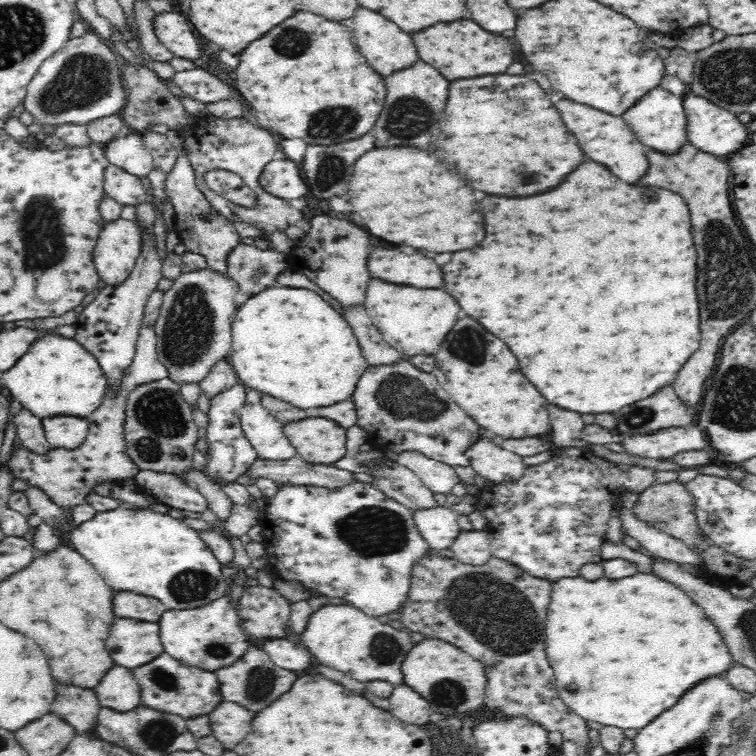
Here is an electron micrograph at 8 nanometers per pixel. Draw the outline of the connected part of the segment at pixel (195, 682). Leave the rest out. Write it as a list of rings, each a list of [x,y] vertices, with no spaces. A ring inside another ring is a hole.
[[[162,654],[154,662],[144,664],[142,668],[134,668],[132,674],[140,684],[142,704],[158,712],[168,712],[188,718],[188,716],[208,714],[220,702],[220,690],[216,688],[216,678],[212,672],[200,668],[188,668],[170,654]]]

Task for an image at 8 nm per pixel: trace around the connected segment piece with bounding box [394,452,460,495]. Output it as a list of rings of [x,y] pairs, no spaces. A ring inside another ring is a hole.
[[[408,452],[396,456],[394,460],[409,468],[432,492],[448,495],[454,486],[458,486],[458,475],[449,465],[428,459],[418,453]]]

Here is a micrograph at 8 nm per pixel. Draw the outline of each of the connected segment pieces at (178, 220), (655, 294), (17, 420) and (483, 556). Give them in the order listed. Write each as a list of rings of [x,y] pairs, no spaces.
[[[180,155],[176,166],[168,174],[165,182],[168,198],[176,212],[174,216],[174,230],[181,242],[191,253],[205,258],[208,272],[226,277],[228,272],[228,256],[241,243],[241,238],[234,227],[234,223],[218,216],[210,207],[203,194],[196,188],[194,173],[187,160]]]
[[[584,162],[580,168],[570,172],[566,180],[554,188],[552,192],[524,198],[524,200],[506,200],[498,196],[486,196],[480,202],[484,214],[484,240],[470,248],[454,252],[450,262],[444,264],[442,270],[442,288],[450,292],[460,308],[478,324],[482,324],[490,334],[498,336],[516,356],[518,366],[526,380],[536,386],[536,390],[554,406],[578,412],[578,414],[614,414],[624,406],[650,398],[660,388],[672,384],[688,362],[688,358],[700,346],[700,330],[698,330],[698,304],[696,304],[696,288],[694,288],[694,274],[696,274],[696,252],[690,240],[690,216],[684,200],[672,192],[656,190],[656,188],[636,188],[628,186],[622,180],[616,180],[606,168],[598,164]]]
[[[21,410],[12,421],[24,451],[30,451],[30,454],[40,458],[47,458],[51,454],[50,445],[41,429],[42,420],[33,418],[26,411]]]
[[[485,530],[461,531],[451,546],[453,559],[470,566],[480,566],[492,558],[492,546]]]

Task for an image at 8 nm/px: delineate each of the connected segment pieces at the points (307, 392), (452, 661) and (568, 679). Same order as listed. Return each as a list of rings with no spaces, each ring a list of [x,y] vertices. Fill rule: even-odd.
[[[265,288],[244,302],[232,324],[232,366],[242,385],[258,388],[298,408],[346,400],[369,367],[348,322],[308,288]]]
[[[425,638],[419,642],[404,660],[404,678],[406,678],[406,684],[416,688],[416,692],[420,692],[430,702],[430,713],[445,714],[446,717],[453,715],[462,717],[465,712],[480,708],[484,702],[487,685],[485,666],[467,652],[443,640]]]
[[[636,571],[632,576],[624,576],[620,580],[606,580],[606,578],[596,578],[596,580],[584,580],[584,578],[564,578],[552,586],[552,602],[548,606],[548,622],[546,622],[546,646],[545,652],[548,654],[548,662],[553,668],[556,677],[556,687],[560,698],[586,722],[596,721],[602,725],[612,725],[618,728],[642,728],[645,724],[652,722],[658,714],[662,714],[666,708],[672,708],[688,690],[698,686],[700,682],[706,682],[710,678],[723,676],[722,672],[732,668],[734,657],[730,648],[724,642],[724,636],[720,634],[718,626],[678,588],[672,588],[668,584],[662,584],[650,574],[642,574]]]

